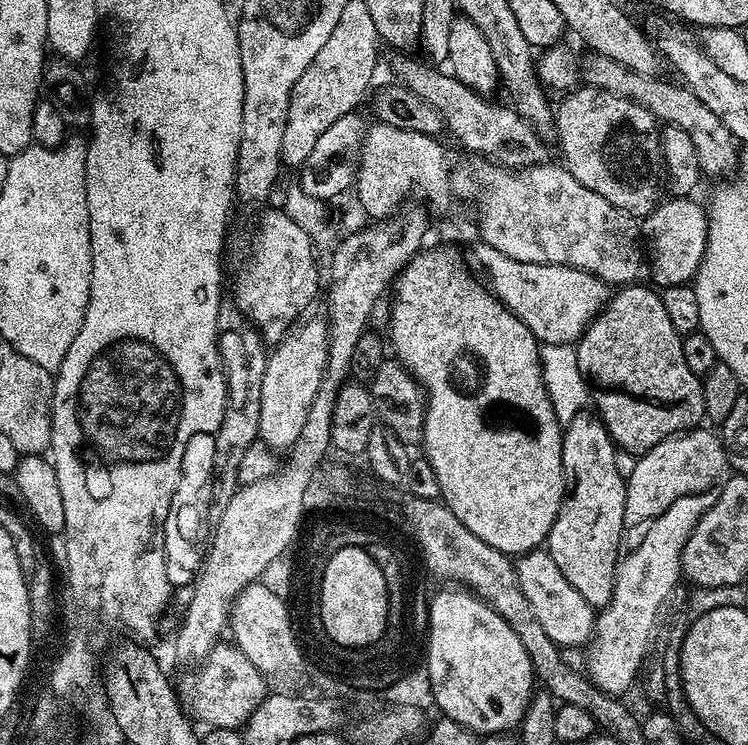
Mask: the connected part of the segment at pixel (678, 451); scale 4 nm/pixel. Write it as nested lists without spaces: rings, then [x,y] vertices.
[[[707,427],[693,428],[690,434],[671,436],[663,440],[658,446],[654,446],[649,452],[643,453],[640,460],[626,476],[626,514],[625,525],[639,524],[644,526],[656,516],[662,514],[672,502],[686,495],[697,495],[699,492],[710,491],[712,488],[721,489],[724,483],[730,479],[728,455],[724,449],[723,439],[712,432],[707,432]]]

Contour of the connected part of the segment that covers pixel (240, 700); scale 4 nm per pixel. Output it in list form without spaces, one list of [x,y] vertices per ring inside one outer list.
[[[232,642],[224,643],[217,643],[215,648],[210,649],[197,667],[201,668],[197,670],[196,676],[185,682],[184,692],[182,688],[182,704],[193,719],[198,718],[206,722],[205,725],[239,729],[247,723],[254,710],[264,700],[266,679],[240,648]]]

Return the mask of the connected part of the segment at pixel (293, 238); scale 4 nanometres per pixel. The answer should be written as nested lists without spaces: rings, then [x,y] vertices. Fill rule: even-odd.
[[[283,210],[268,212],[260,220],[260,229],[256,232],[256,245],[252,248],[252,264],[244,268],[236,276],[236,301],[234,307],[245,320],[252,322],[252,327],[260,333],[269,345],[275,346],[283,340],[289,328],[301,315],[300,307],[304,304],[304,296],[312,296],[316,292],[316,279],[322,272],[316,269],[316,252],[312,249],[313,237],[302,226],[298,226]]]

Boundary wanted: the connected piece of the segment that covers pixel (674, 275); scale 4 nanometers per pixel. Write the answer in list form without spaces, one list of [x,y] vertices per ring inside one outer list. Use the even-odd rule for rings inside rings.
[[[692,198],[665,199],[657,204],[649,216],[643,217],[642,236],[645,241],[652,240],[652,280],[661,289],[675,284],[689,283],[700,269],[708,241],[708,214]]]

